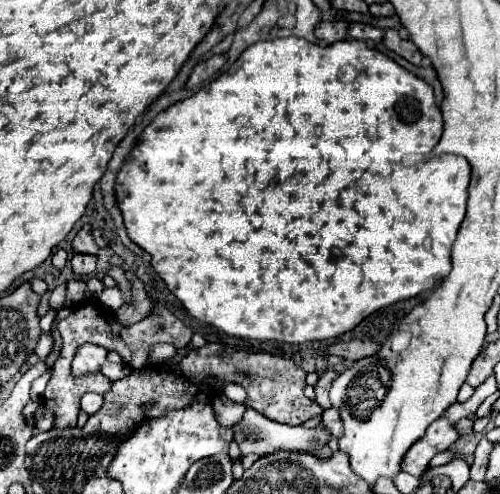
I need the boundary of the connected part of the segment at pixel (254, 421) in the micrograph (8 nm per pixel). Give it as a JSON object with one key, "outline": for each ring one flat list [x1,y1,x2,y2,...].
{"outline":[[246,409,242,423,234,427,234,439,240,443,242,455,256,453,260,457,278,449,312,453,312,443,326,443,328,435,330,431,320,427,306,429,274,423,254,409]]}

